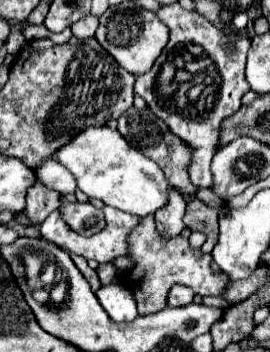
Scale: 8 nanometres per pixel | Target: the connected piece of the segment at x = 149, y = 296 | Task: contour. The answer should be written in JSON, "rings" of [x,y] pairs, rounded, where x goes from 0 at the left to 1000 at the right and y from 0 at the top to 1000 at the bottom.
{"rings":[[[567,611],[530,616],[485,662],[485,741],[493,741],[493,764],[456,776],[463,781],[456,798],[500,838],[515,895],[559,895],[559,889],[581,889],[604,872],[619,872],[619,838],[648,804],[707,815],[744,844],[767,844],[767,838],[819,844],[833,832],[841,810],[856,804],[841,776],[819,776],[819,770],[796,776],[781,764],[781,741],[789,741],[781,719],[715,707],[700,696],[700,685],[678,679],[670,668],[611,679],[581,656]]]}

